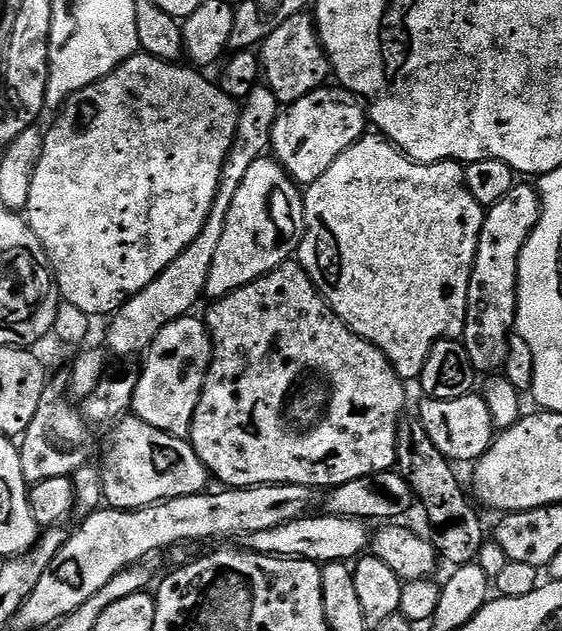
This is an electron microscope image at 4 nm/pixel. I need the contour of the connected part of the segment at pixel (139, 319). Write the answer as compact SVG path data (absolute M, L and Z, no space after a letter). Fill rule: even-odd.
M260 85L254 87L242 100L237 133L233 145L229 149L229 157L223 166L221 181L217 189L217 197L213 201L213 209L193 245L181 253L156 279L149 281L141 293L131 299L126 299L118 311L110 316L111 324L107 327L107 347L115 355L142 356L151 343L173 321L190 316L191 311L199 303L199 298L204 298L209 281L209 269L213 269L213 257L217 254L217 245L221 241L221 233L225 233L225 217L229 213L229 205L233 205L233 193L245 181L245 173L249 173L249 165L253 161L264 158L271 146L273 125L277 121L281 110L279 98L271 92L270 87Z

